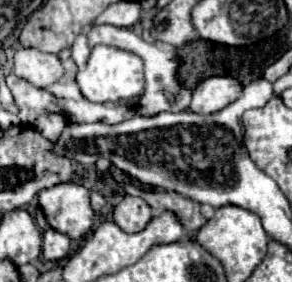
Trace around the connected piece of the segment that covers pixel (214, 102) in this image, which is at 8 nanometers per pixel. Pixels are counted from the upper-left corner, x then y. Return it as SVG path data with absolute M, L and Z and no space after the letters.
M211 76L201 80L193 90L189 110L197 114L211 114L241 96L243 86L231 76Z

